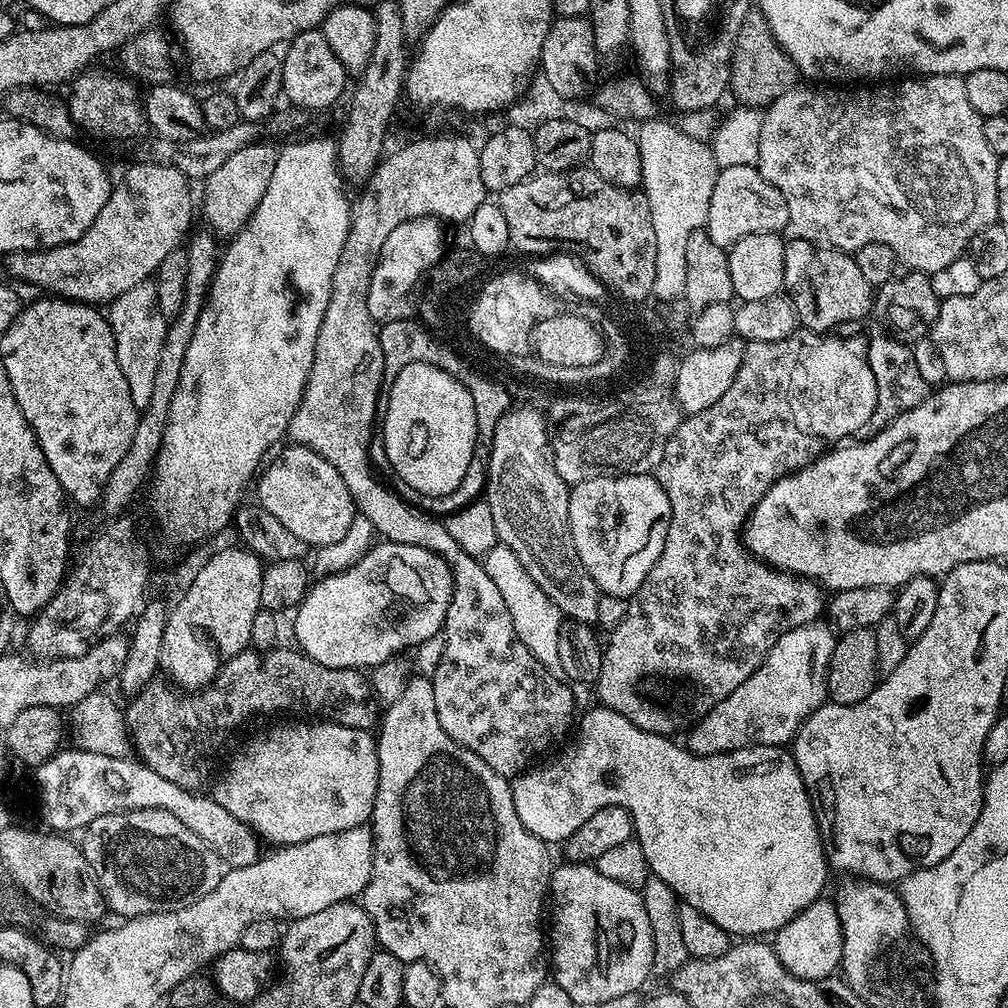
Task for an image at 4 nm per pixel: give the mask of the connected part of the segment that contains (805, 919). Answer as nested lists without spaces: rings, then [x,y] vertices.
[[[821,898],[803,908],[790,922],[774,933],[774,947],[782,966],[799,979],[816,980],[831,977],[842,959],[842,926],[838,910],[831,899]]]

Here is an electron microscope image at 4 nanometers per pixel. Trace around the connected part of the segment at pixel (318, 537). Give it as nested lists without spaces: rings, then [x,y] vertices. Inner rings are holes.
[[[281,447],[275,453],[277,456],[273,455],[267,461],[268,469],[266,464],[255,481],[259,507],[267,515],[278,518],[282,526],[286,526],[296,538],[302,538],[306,545],[338,542],[338,538],[343,538],[346,530],[350,530],[350,522],[358,515],[350,490],[346,490],[346,482],[342,482],[342,474],[338,474],[326,458],[320,457],[311,448],[287,447]]]

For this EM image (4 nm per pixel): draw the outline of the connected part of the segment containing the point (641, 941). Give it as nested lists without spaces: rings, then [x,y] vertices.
[[[564,862],[564,865],[557,867],[552,873],[550,884],[550,900],[556,903],[556,925],[553,926],[552,932],[550,928],[550,948],[552,944],[552,968],[550,964],[550,972],[554,975],[554,982],[558,986],[562,986],[562,990],[566,990],[566,994],[570,994],[572,1001],[577,1006],[584,1004],[595,1004],[601,1006],[610,1001],[610,998],[621,997],[622,994],[630,994],[631,992],[640,992],[643,984],[650,980],[652,976],[652,959],[654,958],[654,942],[650,934],[650,918],[646,918],[646,906],[642,902],[639,891],[630,886],[622,886],[622,882],[614,882],[614,878],[606,878],[606,874],[602,874],[595,866],[588,862]]]

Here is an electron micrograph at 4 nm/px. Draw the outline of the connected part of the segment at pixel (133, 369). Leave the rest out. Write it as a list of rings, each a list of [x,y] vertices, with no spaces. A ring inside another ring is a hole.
[[[146,279],[138,286],[130,286],[130,290],[126,290],[126,294],[122,294],[107,305],[106,315],[116,343],[116,361],[118,366],[122,366],[126,386],[130,386],[130,398],[134,400],[134,406],[137,410],[143,410],[146,406],[150,406],[154,373],[158,370],[158,357],[162,355],[162,342],[166,338],[169,326],[169,321],[158,310],[155,283],[151,279]]]

